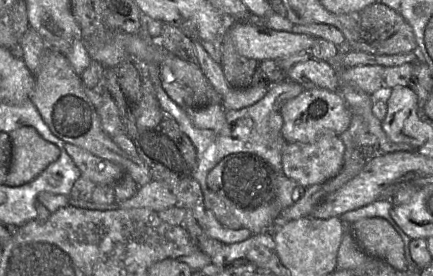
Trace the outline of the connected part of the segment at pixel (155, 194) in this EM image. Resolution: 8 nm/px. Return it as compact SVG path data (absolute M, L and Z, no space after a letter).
M152 180L150 183L140 186L134 196L120 201L116 205L120 209L148 208L159 212L176 206L177 198L168 185Z

